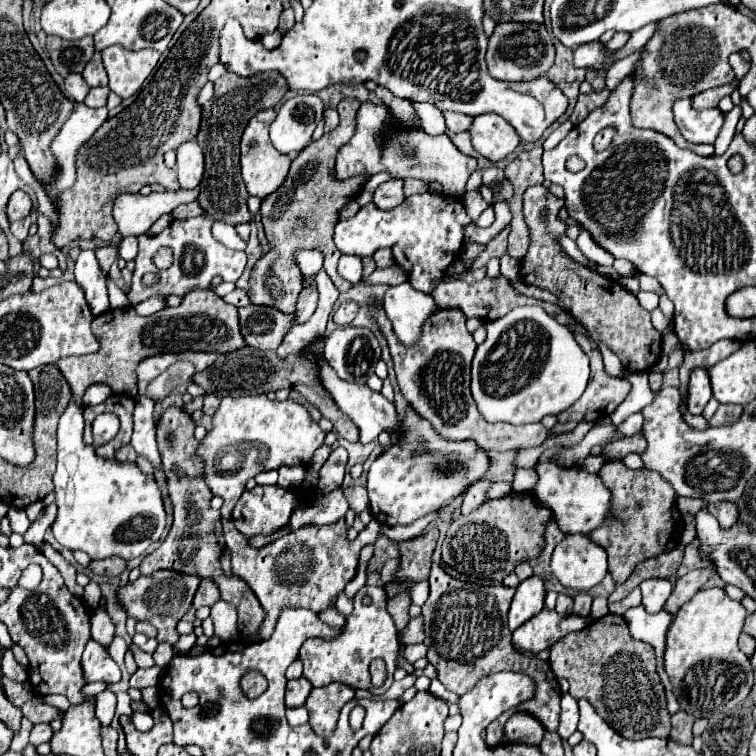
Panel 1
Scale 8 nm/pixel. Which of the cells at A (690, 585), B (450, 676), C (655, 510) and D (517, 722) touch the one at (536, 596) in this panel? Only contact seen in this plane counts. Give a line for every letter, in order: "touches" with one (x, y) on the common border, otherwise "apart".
A: apart
B: touches (509, 610)
C: apart
D: apart

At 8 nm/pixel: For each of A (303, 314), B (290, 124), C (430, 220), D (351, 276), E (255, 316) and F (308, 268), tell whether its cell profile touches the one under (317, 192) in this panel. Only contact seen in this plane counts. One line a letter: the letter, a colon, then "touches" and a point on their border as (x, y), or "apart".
A: touches (296, 300)
B: touches (302, 149)
C: touches (333, 238)
D: touches (339, 273)
E: touches (273, 307)
F: touches (307, 249)

